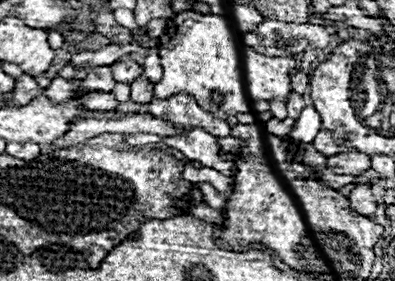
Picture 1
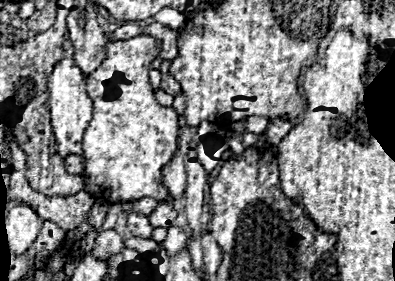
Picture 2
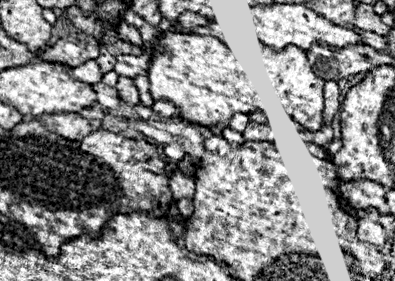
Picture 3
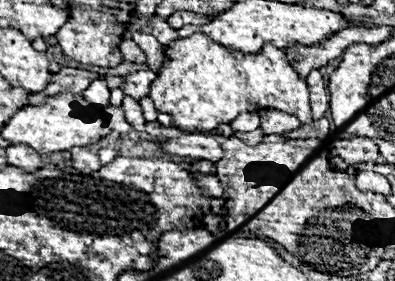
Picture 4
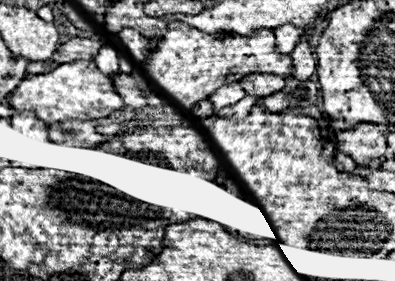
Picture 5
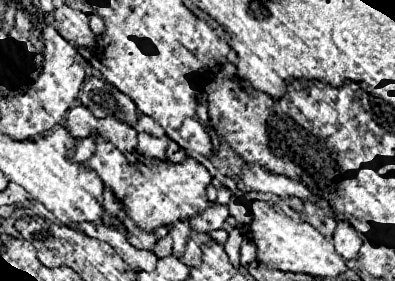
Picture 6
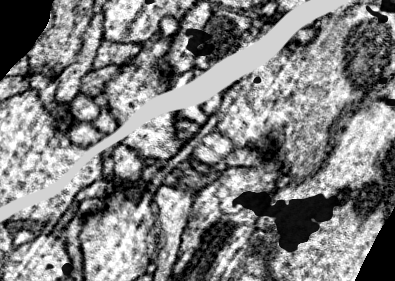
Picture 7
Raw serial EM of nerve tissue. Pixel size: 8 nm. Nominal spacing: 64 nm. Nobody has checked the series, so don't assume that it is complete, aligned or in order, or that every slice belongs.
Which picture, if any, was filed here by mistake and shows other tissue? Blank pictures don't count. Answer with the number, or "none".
none

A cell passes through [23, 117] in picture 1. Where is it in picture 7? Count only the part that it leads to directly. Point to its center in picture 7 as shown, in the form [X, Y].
[116, 249]

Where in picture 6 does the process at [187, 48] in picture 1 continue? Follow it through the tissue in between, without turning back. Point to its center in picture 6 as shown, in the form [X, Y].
[155, 192]

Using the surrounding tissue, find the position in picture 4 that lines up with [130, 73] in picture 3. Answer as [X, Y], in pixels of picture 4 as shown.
[132, 91]

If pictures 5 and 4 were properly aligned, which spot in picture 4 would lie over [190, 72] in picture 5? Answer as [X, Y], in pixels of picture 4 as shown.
[209, 90]

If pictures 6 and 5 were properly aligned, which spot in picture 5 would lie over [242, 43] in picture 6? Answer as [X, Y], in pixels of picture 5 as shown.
[234, 245]

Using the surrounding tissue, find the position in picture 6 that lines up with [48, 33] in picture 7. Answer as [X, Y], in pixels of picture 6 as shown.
[78, 276]

